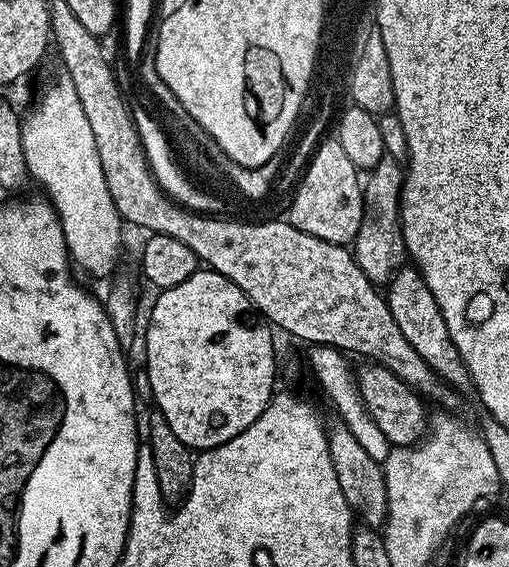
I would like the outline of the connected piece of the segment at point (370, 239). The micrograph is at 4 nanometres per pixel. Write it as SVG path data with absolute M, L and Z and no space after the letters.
M386 157L371 168L372 175L363 184L364 204L370 217L366 217L360 226L360 232L354 240L354 254L362 273L371 283L387 284L392 275L406 263L404 233L400 218L400 190L404 188L405 168L398 160Z

